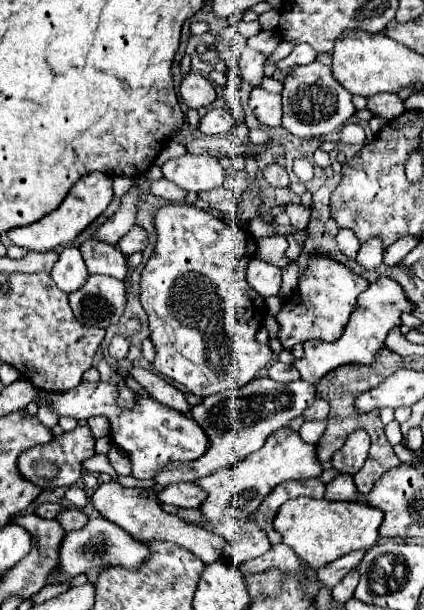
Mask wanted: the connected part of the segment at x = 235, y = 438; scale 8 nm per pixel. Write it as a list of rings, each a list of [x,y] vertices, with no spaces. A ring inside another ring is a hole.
[[[259,377],[259,379],[253,379],[249,385],[245,385],[243,389],[225,391],[225,393],[217,393],[217,395],[203,399],[199,405],[193,407],[191,417],[207,433],[207,437],[211,441],[209,451],[197,461],[167,465],[165,469],[161,469],[157,473],[155,481],[163,487],[173,485],[173,483],[193,483],[199,477],[213,473],[215,469],[237,463],[239,459],[247,457],[249,453],[261,449],[267,435],[289,425],[291,419],[303,415],[303,411],[315,399],[317,399],[315,387],[301,379],[293,381],[293,383],[277,383],[269,377]]]

